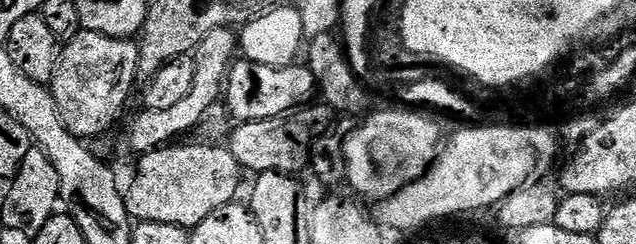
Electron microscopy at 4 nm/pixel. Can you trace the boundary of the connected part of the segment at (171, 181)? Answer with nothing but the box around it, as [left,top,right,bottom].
[124,141,242,228]

